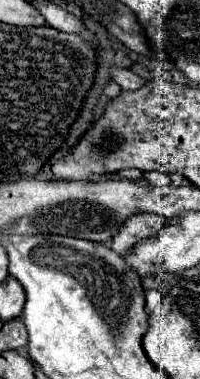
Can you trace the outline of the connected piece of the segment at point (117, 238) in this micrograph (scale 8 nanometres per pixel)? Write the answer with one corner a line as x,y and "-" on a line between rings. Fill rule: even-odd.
141,212
137,216
129,216
125,220
125,224
121,226
121,230
113,236
111,240
111,248
113,252
117,252
121,258
127,260
131,248
147,238
147,236
153,236
159,232
159,228
165,224
165,218
163,216
157,216
157,214
149,214
149,212

